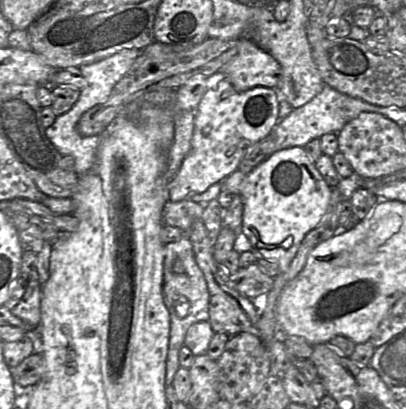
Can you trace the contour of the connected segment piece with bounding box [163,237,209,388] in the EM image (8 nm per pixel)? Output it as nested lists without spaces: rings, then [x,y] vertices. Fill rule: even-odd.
[[[187,237],[165,245],[163,295],[165,306],[170,314],[170,338],[166,361],[165,386],[172,385],[175,373],[180,368],[179,352],[184,346],[186,333],[191,325],[209,320],[209,292],[204,275],[198,267],[192,245]],[[180,260],[183,272],[176,273],[173,263]]]

